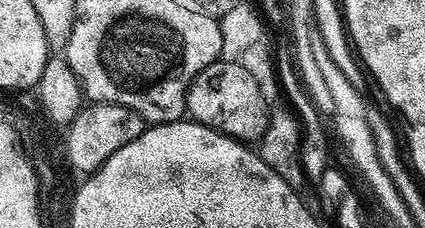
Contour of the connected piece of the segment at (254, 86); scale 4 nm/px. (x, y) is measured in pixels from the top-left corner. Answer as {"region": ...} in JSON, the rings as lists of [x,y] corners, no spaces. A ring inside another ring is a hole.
{"region":[[[219,60],[204,68],[192,80],[185,108],[189,118],[200,125],[210,126],[228,137],[250,143],[259,140],[268,126],[268,103],[262,90],[261,84],[241,62]]]}

